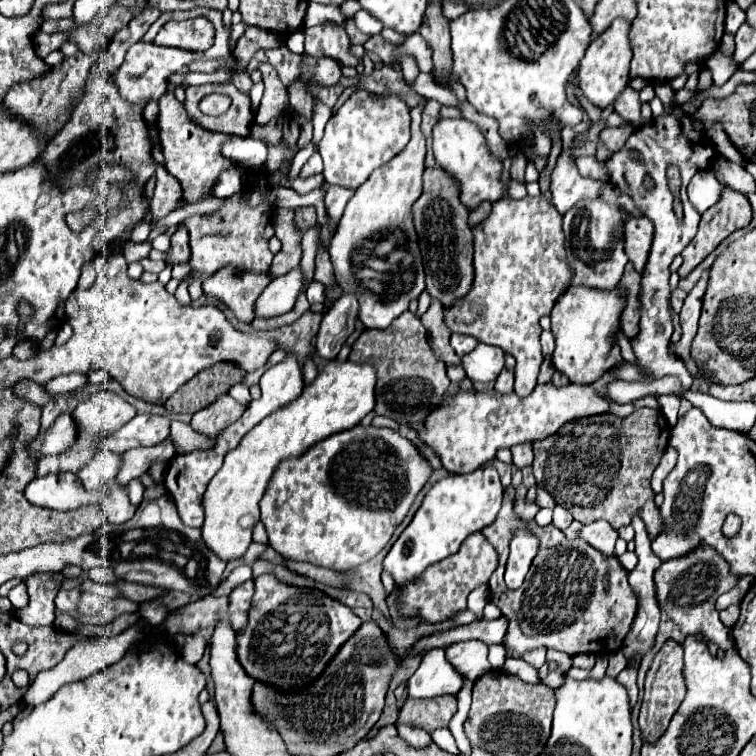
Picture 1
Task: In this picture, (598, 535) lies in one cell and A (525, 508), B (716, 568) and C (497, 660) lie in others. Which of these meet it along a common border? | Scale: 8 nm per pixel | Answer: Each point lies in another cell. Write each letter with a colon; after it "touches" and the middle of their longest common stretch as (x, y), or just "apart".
A: apart
B: apart
C: apart

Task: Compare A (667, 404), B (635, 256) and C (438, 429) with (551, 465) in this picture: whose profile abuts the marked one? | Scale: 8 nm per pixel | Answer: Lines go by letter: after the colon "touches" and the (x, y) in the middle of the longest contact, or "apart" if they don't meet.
A: touches (664, 417)
B: apart
C: touches (567, 422)

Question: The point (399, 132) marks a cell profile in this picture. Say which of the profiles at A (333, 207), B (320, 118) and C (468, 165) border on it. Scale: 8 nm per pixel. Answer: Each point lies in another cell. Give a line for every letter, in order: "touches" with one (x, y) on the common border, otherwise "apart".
A: touches (342, 186)
B: touches (323, 131)
C: apart

